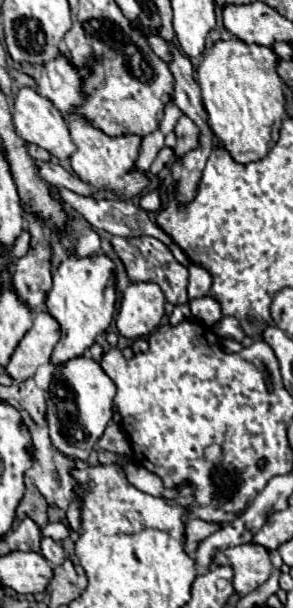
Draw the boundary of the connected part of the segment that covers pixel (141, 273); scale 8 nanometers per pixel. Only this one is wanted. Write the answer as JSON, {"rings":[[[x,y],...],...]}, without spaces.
{"rings":[[[114,236],[112,238],[112,246],[116,250],[116,254],[120,256],[120,260],[124,262],[126,266],[126,272],[128,272],[128,278],[134,280],[134,282],[154,282],[162,288],[166,300],[176,306],[179,304],[186,304],[188,300],[188,268],[182,266],[170,252],[170,248],[166,244],[162,244],[160,240],[156,238],[150,238],[150,236],[140,236],[140,238],[120,238],[120,236]]]}

